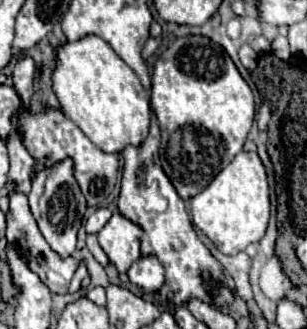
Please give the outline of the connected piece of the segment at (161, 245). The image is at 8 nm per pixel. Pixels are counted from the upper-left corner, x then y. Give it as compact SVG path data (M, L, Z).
M152 114L150 130L144 142L140 146L124 148L124 176L122 176L122 192L118 198L118 210L128 220L142 226L144 252L156 254L166 270L166 284L162 284L162 300L168 300L172 304L184 304L190 298L210 302L210 296L204 292L202 286L202 272L208 270L212 276L222 276L222 268L218 260L210 254L210 250L198 240L192 222L184 210L182 198L174 192L174 186L162 172L158 146L160 146L160 128L156 116Z

